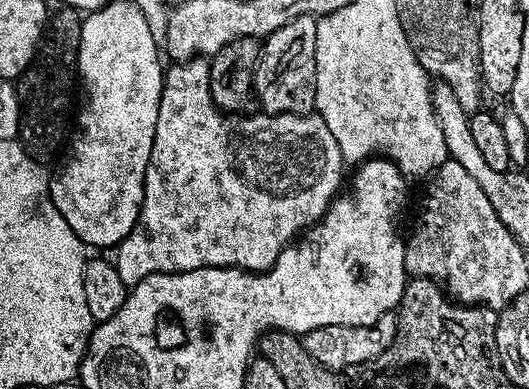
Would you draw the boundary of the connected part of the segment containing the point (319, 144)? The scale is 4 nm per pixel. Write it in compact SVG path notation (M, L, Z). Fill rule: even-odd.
M197 56L189 58L187 62L169 65L164 71L164 87L158 104L158 124L154 128L154 148L150 148L150 160L146 164L140 215L134 228L114 250L116 254L114 265L118 276L122 276L122 280L130 288L138 285L143 278L151 274L174 274L182 270L197 270L203 266L234 266L238 270L253 272L269 270L276 263L285 246L289 245L301 232L315 226L331 206L332 199L341 193L342 183L345 181L346 163L338 148L338 140L334 140L334 132L326 128L326 120L322 120L319 113L265 114L255 112L256 114L245 113L241 116L236 112L220 110L210 96L209 65L207 57Z

